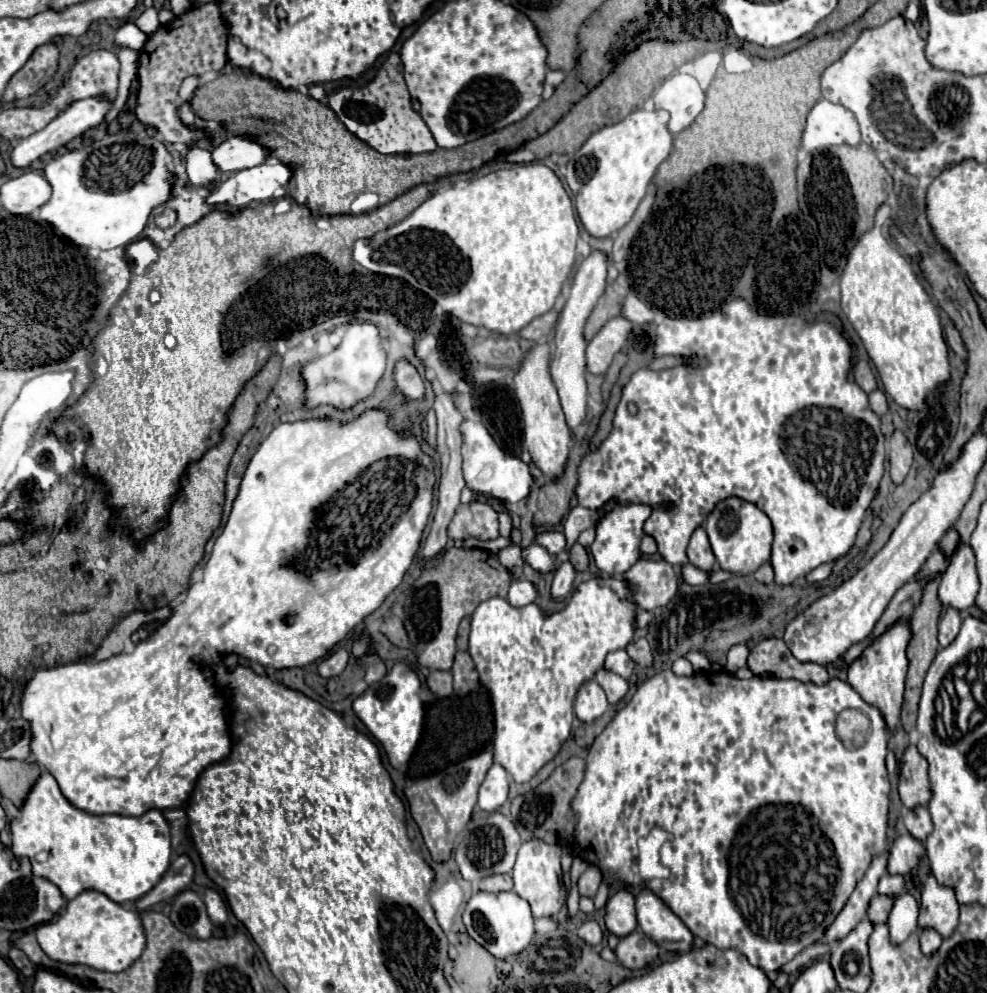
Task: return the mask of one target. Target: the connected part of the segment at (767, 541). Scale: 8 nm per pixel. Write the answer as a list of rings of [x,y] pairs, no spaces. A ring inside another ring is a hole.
[[[727,498],[719,502],[715,510],[707,516],[703,528],[709,536],[717,564],[725,572],[753,574],[771,558],[771,542],[773,542],[771,520],[751,502],[743,502],[741,498]]]

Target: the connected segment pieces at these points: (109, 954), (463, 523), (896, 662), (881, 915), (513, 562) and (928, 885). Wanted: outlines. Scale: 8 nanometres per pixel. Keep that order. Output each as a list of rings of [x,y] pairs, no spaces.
[[[85,890],[73,898],[59,918],[39,924],[35,928],[41,950],[63,964],[85,964],[101,972],[123,972],[129,968],[145,948],[145,934],[137,912],[109,900],[105,894]]]
[[[471,502],[457,510],[449,524],[449,538],[453,540],[495,540],[499,536],[499,518],[493,506],[485,502]]]
[[[909,618],[897,620],[891,628],[887,628],[873,644],[869,644],[853,664],[849,664],[849,676],[847,682],[861,694],[861,698],[873,706],[877,706],[887,722],[889,732],[895,728],[899,722],[899,712],[901,712],[901,702],[903,702],[903,688],[905,688],[905,676],[907,676],[907,646],[909,640],[913,638],[913,632],[909,628]]]
[[[875,894],[869,902],[867,908],[867,920],[871,924],[885,924],[887,922],[887,914],[891,910],[893,898],[891,896],[883,896],[883,894]]]
[[[509,546],[505,550],[499,552],[499,560],[505,568],[513,568],[513,566],[523,566],[521,560],[521,548],[519,546]]]
[[[933,876],[927,878],[921,892],[921,910],[919,910],[919,928],[935,928],[941,936],[949,936],[959,918],[959,904],[951,888],[943,888],[935,882]]]

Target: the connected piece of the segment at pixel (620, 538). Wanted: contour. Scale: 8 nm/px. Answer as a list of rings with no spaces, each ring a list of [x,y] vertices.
[[[629,504],[629,506],[615,506],[609,514],[605,514],[597,524],[597,538],[591,544],[591,554],[595,558],[595,564],[599,570],[621,576],[627,572],[641,556],[639,542],[643,538],[643,522],[649,518],[651,508],[643,504]]]

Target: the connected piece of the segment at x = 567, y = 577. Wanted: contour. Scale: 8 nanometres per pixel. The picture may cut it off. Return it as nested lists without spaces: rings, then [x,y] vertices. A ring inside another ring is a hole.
[[[569,560],[561,562],[559,568],[555,570],[555,578],[553,578],[553,586],[551,586],[551,594],[553,598],[561,600],[567,596],[567,592],[571,590],[571,584],[573,584],[573,578],[575,578],[575,568]]]

